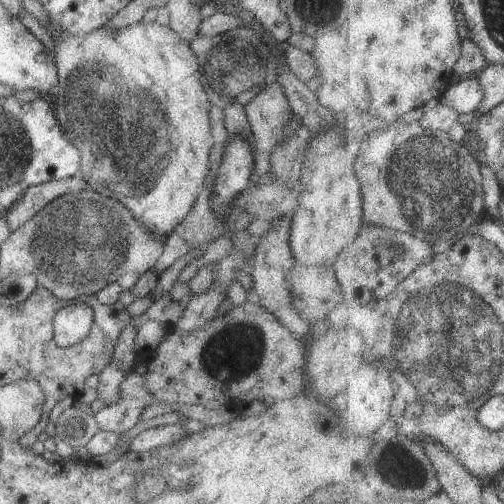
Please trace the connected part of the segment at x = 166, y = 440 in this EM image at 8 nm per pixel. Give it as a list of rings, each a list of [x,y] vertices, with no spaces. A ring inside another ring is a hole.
[[[178,423],[161,425],[150,429],[143,428],[139,434],[131,439],[129,450],[136,453],[159,450],[171,446],[173,441],[179,440],[183,435],[188,434],[189,431],[185,431]]]

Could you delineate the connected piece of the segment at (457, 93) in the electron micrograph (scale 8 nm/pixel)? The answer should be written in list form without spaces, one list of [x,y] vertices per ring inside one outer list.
[[[479,74],[462,78],[459,84],[451,84],[442,97],[443,104],[455,107],[460,113],[474,112],[479,109],[485,98]]]

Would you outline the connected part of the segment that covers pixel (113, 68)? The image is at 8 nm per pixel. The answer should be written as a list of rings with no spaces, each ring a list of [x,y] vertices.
[[[49,18],[46,24],[53,41],[57,73],[57,84],[49,100],[69,144],[80,152],[79,176],[89,184],[90,190],[115,199],[131,210],[133,218],[149,232],[164,239],[189,212],[208,169],[212,145],[208,117],[211,101],[198,81],[199,63],[187,42],[168,25],[159,25],[156,21],[128,24],[120,29],[105,24],[75,36]]]

